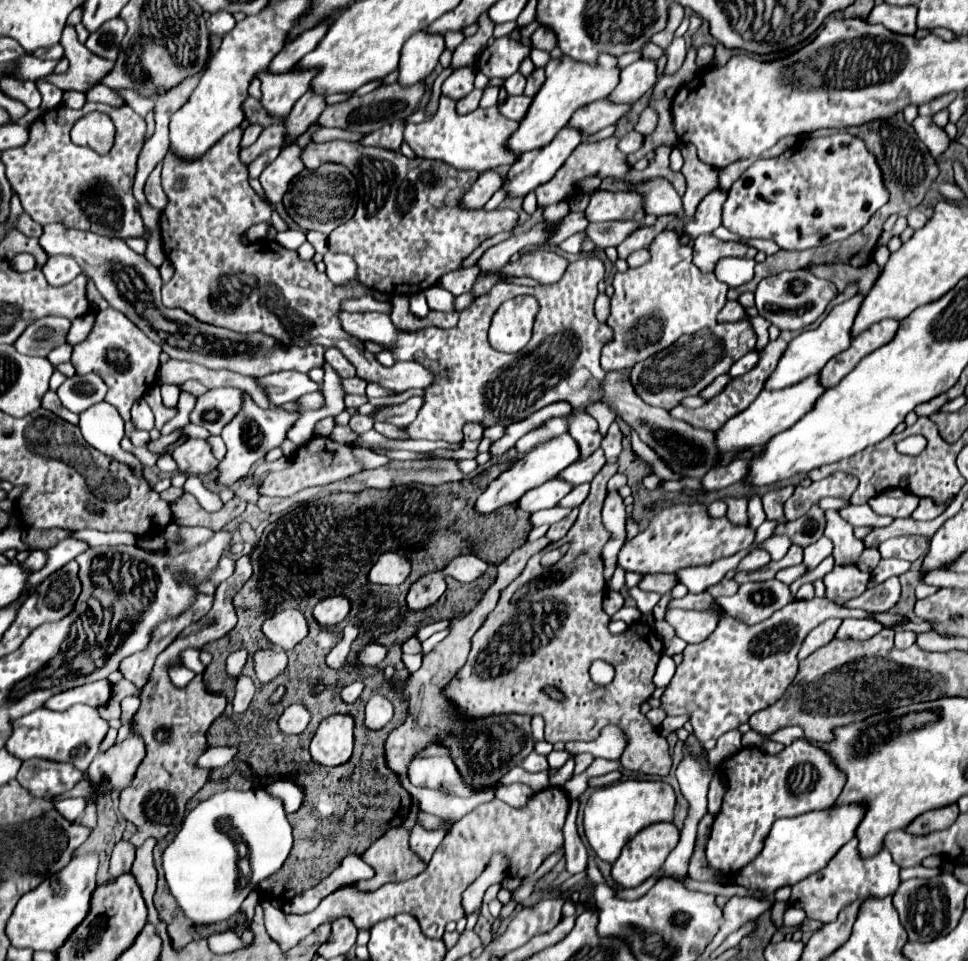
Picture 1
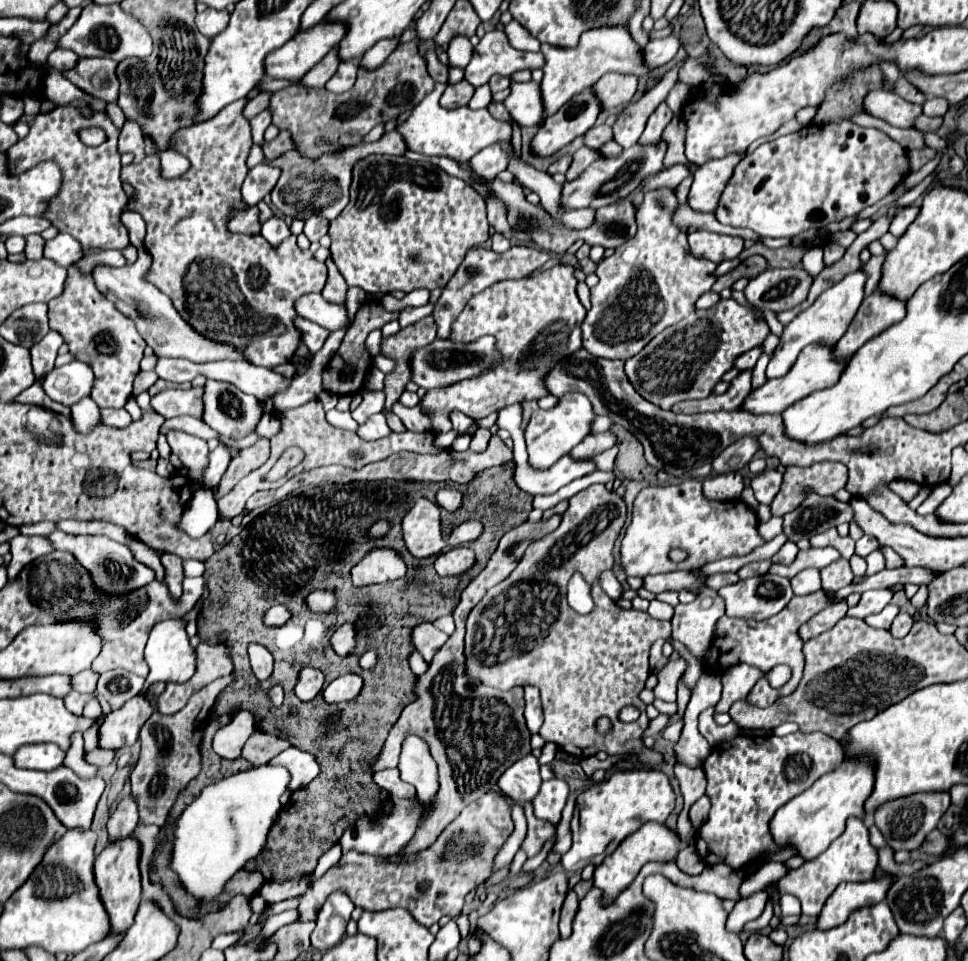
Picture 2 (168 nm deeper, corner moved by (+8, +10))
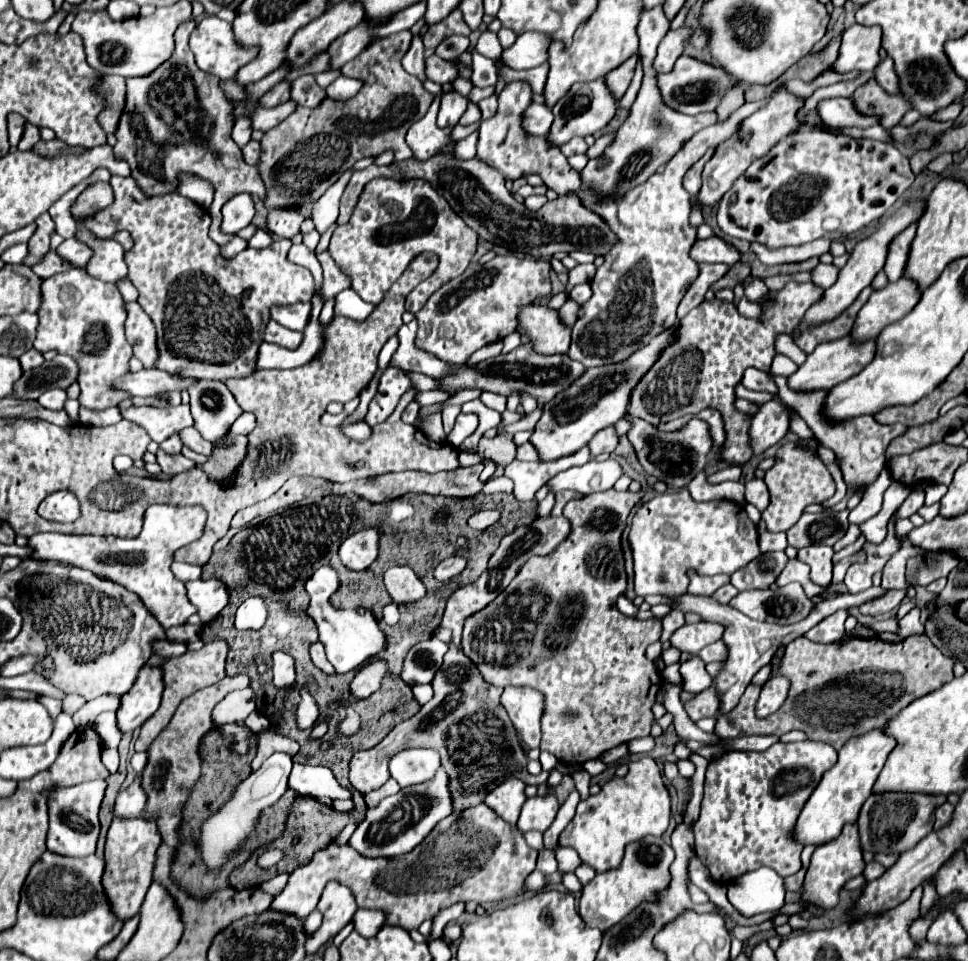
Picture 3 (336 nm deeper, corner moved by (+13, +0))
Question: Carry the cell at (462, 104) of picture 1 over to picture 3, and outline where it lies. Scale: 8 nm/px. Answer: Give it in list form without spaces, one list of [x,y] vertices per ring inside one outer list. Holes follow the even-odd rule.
[[[448,92],[448,94],[442,94],[442,106],[440,106],[440,112],[438,112],[438,126],[440,128],[448,128],[448,126],[456,126],[462,112],[466,110],[468,106],[468,100],[464,96],[460,96],[458,92]]]

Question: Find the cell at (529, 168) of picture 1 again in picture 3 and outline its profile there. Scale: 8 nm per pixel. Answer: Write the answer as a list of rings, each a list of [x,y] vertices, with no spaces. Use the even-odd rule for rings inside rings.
[[[600,76],[598,80],[590,82],[590,84],[574,84],[574,88],[570,88],[570,92],[558,100],[558,104],[554,104],[552,112],[554,112],[554,124],[550,128],[550,142],[560,146],[564,142],[568,142],[574,136],[590,136],[598,130],[602,130],[616,114],[618,108],[618,100],[612,96],[612,92],[608,90],[604,76]]]

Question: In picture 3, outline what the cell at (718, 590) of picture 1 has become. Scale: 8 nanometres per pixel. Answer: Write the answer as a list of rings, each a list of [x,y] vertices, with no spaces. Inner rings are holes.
[[[724,584],[722,588],[718,588],[718,590],[714,592],[712,598],[714,598],[716,602],[720,602],[720,604],[728,604],[736,594],[738,594],[738,590],[736,590],[732,584]]]

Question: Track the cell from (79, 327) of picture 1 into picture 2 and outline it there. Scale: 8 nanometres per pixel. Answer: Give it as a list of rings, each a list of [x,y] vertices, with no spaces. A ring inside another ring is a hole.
[[[51,330],[41,342],[37,342],[37,344],[31,348],[33,372],[35,372],[37,378],[43,378],[45,374],[49,374],[49,370],[53,370],[58,349],[63,343],[63,336]]]

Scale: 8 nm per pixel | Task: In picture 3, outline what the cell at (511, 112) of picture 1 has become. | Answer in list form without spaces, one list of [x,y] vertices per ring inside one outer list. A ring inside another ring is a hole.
[[[532,104],[526,110],[526,118],[524,118],[524,128],[530,134],[548,134],[550,126],[552,126],[552,110],[540,104]]]

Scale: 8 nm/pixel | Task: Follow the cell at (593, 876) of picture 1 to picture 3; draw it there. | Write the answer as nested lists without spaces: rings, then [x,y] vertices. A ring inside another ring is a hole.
[[[534,796],[528,798],[526,804],[522,806],[520,818],[518,818],[518,828],[522,832],[528,830],[538,830],[538,832],[546,832],[550,828],[550,824],[554,822],[558,812],[558,800],[556,796]],[[550,800],[550,802],[546,802]]]

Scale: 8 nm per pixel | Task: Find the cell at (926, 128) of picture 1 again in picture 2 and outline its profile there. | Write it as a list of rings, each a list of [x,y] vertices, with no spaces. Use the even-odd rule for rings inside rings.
[[[873,90],[865,98],[865,112],[897,128],[915,128],[915,120],[923,114],[923,106],[911,104],[889,90]]]

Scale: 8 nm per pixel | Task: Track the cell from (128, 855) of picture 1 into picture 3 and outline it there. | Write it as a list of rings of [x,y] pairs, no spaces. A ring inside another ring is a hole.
[[[138,774],[134,778],[134,782],[130,782],[116,798],[116,808],[114,814],[122,816],[122,818],[136,818],[138,814],[142,814],[146,806],[146,792],[142,788],[142,776]]]

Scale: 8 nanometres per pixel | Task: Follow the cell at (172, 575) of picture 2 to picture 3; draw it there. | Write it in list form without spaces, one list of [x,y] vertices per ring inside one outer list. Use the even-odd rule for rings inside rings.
[[[162,640],[162,642],[154,642],[154,648],[152,648],[158,656],[162,658],[174,658],[174,656],[180,656],[186,652],[186,644],[180,644],[180,642],[168,642],[168,640]]]

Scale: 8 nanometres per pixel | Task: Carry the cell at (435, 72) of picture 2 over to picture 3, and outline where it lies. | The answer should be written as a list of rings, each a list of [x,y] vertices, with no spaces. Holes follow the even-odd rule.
[[[416,34],[412,38],[412,44],[410,44],[408,52],[402,56],[402,66],[412,76],[416,76],[420,80],[426,80],[426,76],[424,76],[424,46],[422,46],[420,34]]]

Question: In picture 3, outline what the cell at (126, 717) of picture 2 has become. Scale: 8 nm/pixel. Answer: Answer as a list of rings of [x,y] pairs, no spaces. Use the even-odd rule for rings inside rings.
[[[150,656],[138,672],[138,680],[134,688],[122,696],[122,706],[118,710],[118,726],[122,732],[134,732],[142,726],[160,706],[160,696],[164,690],[162,682],[162,664],[166,660],[158,656]]]

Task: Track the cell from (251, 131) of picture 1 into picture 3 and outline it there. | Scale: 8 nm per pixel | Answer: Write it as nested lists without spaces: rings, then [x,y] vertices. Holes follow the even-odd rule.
[[[282,80],[282,82],[278,82],[270,92],[266,92],[266,94],[262,96],[260,104],[262,104],[264,108],[274,108],[274,106],[278,106],[278,104],[282,104],[282,102],[288,102],[288,100],[290,100],[290,80]]]

